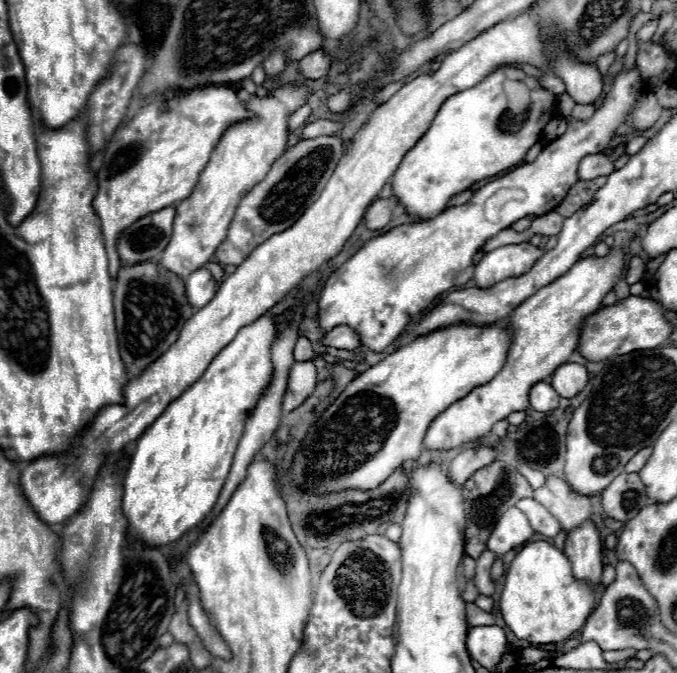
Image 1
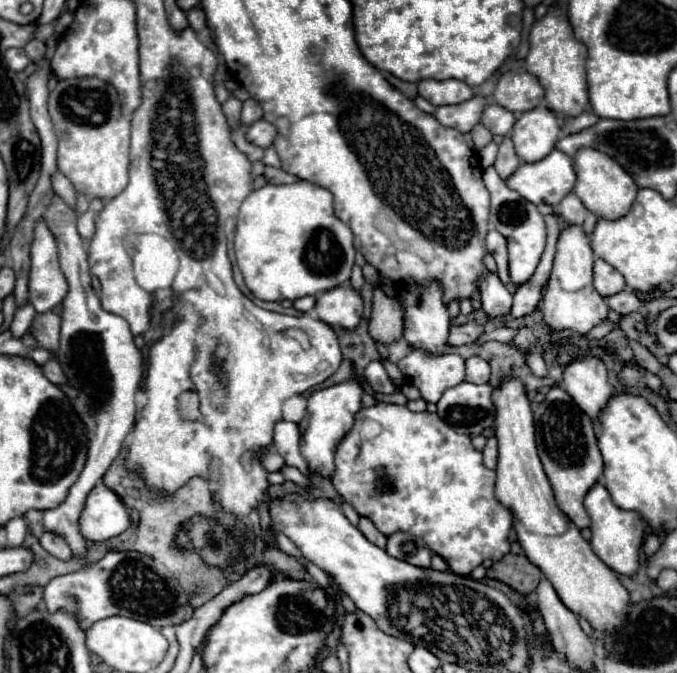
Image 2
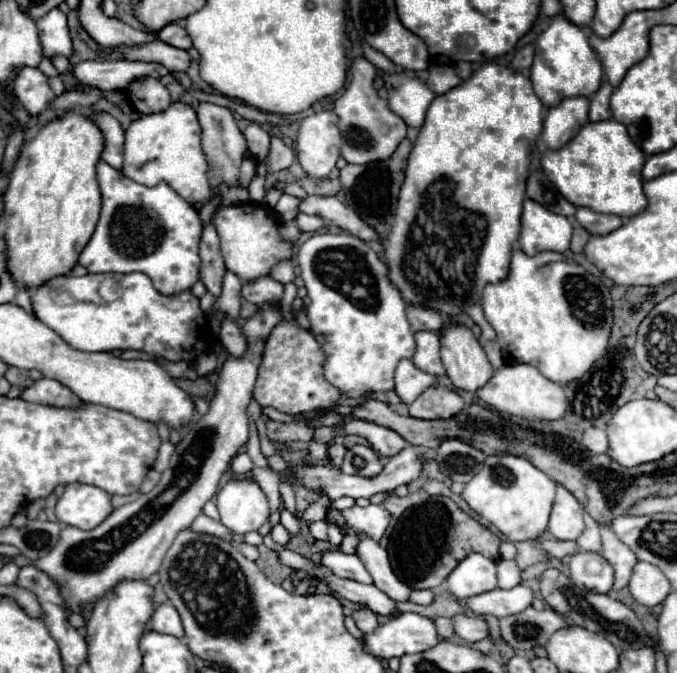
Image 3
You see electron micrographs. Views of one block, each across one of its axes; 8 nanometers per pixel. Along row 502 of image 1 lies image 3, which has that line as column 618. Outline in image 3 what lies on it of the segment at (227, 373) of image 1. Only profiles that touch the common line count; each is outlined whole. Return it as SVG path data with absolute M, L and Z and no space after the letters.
M616 120L584 124L568 144L558 150L544 150L540 160L544 174L568 202L622 218L630 218L630 214L638 214L638 210L646 208L642 178L638 174L644 162L644 152L628 138L626 126Z

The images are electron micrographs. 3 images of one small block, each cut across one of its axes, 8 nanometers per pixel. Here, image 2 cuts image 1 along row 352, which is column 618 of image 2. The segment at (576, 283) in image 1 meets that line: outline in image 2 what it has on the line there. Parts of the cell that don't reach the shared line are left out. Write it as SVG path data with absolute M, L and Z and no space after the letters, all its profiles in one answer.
M596 482L596 484L588 490L588 494L586 494L586 498L584 498L584 508L586 508L586 512L588 512L590 520L592 520L592 522L590 522L590 530L592 530L592 540L590 540L590 544L592 544L594 552L596 552L596 556L598 556L608 568L612 568L614 572L630 574L630 576L636 574L636 570L640 568L638 550L640 550L640 546L642 546L642 542L644 542L644 528L646 528L642 516L640 516L638 512L618 508L618 506L612 502L608 490L606 490L600 482Z

